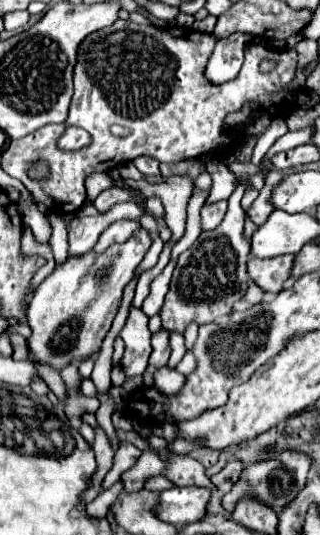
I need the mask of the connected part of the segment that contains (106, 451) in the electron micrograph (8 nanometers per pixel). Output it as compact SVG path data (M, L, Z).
M96 425L94 431L96 431L96 437L94 437L92 449L94 449L96 461L98 461L98 469L96 469L96 475L94 475L94 483L102 483L104 475L110 471L110 465L112 465L112 459L114 459L114 447L110 445L110 439L102 431L100 425Z

